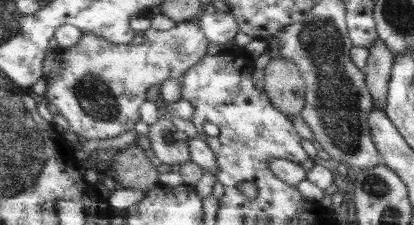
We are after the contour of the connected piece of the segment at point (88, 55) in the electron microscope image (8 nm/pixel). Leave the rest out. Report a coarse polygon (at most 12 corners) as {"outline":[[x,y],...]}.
{"outline":[[197,19],[138,45],[84,33],[42,96],[81,141],[139,121],[149,88],[207,55]]}

